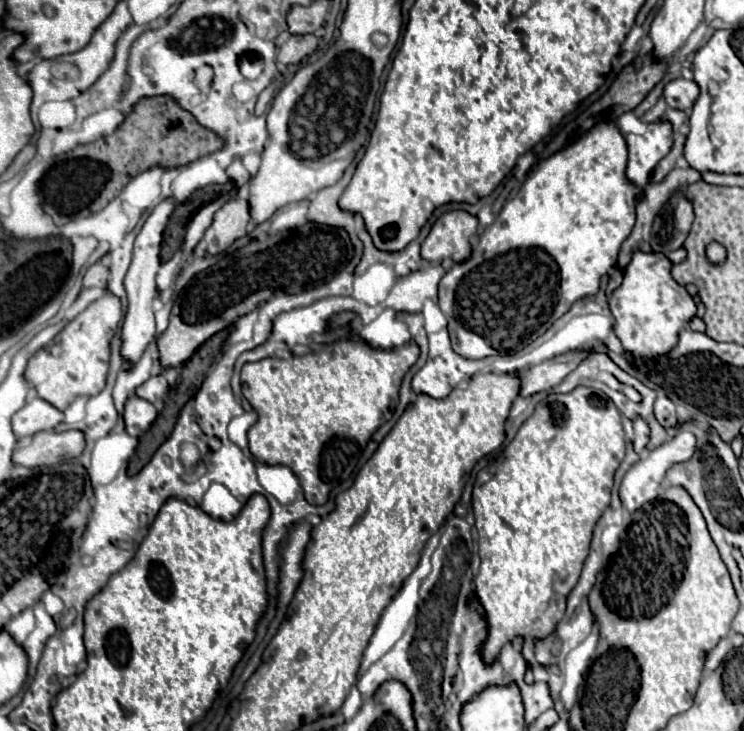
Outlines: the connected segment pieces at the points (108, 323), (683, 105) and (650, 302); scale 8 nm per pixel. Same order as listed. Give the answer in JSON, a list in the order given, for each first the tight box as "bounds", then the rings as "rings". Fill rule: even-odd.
[{"bounds":[25,294,121,410],"rings":[[[105,294],[73,318],[47,346],[33,354],[25,370],[25,380],[37,390],[37,396],[57,410],[65,410],[77,396],[97,396],[105,388],[111,354],[109,344],[119,328],[121,316],[119,298]]]},{"bounds":[663,78,699,110],"rings":[[[677,78],[677,80],[671,80],[665,84],[663,96],[671,108],[691,110],[691,106],[695,104],[695,100],[699,96],[699,86],[693,80]]]},{"bounds":[609,252,697,358],"rings":[[[635,252],[625,268],[623,282],[613,290],[609,306],[615,318],[615,336],[621,340],[623,350],[639,358],[655,358],[671,352],[679,342],[679,332],[695,316],[697,306],[689,292],[679,286],[671,276],[671,262],[659,252]]]}]

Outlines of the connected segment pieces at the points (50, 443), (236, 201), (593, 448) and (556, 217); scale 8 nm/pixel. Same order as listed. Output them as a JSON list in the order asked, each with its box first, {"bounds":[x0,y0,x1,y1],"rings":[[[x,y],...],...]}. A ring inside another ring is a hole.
[{"bounds":[13,430,85,468],"rings":[[[77,430],[69,432],[39,432],[33,436],[31,444],[25,448],[17,448],[13,452],[13,464],[33,468],[33,466],[49,466],[63,460],[77,458],[85,448],[85,438]]]},{"bounds":[205,198,251,254],"rings":[[[231,198],[217,214],[211,228],[205,232],[209,254],[223,252],[233,240],[245,236],[251,228],[251,212],[247,198]]]},{"bounds":[471,386,625,662],"rings":[[[577,386],[575,390],[571,390],[567,394],[549,394],[545,400],[541,400],[535,406],[535,412],[521,424],[521,428],[519,428],[517,436],[513,438],[513,442],[497,456],[497,460],[493,460],[489,466],[478,473],[471,504],[473,504],[473,512],[475,512],[475,528],[479,532],[479,558],[481,558],[479,574],[475,576],[475,592],[479,596],[479,602],[485,606],[487,620],[489,620],[489,638],[487,638],[487,642],[483,646],[483,660],[485,662],[493,662],[499,656],[501,648],[507,642],[515,640],[519,634],[525,636],[525,638],[535,640],[535,638],[545,638],[547,634],[551,634],[555,630],[555,624],[565,614],[567,594],[577,584],[583,562],[585,562],[585,558],[589,554],[589,542],[591,542],[593,526],[597,524],[603,510],[609,506],[611,488],[613,488],[613,474],[615,474],[619,462],[623,460],[623,456],[625,456],[625,432],[623,432],[619,410],[611,402],[611,398],[607,398],[603,394],[597,394],[593,388]]]},{"bounds":[439,122,639,360],"rings":[[[613,122],[595,124],[577,142],[539,162],[517,196],[503,206],[495,222],[483,232],[471,260],[453,264],[439,282],[439,308],[447,318],[451,346],[459,356],[481,360],[511,352],[511,344],[517,350],[533,332],[543,326],[549,328],[577,300],[599,292],[601,276],[615,268],[619,246],[635,224],[635,196],[639,188],[625,178],[625,166],[627,144]]]}]

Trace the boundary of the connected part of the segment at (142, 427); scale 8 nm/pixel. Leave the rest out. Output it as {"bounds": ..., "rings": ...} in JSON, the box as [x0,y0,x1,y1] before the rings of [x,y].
{"bounds":[125,396,157,436],"rings":[[[129,396],[125,402],[125,428],[131,436],[141,436],[145,430],[149,430],[149,426],[153,424],[153,420],[157,418],[157,410],[151,402],[139,398],[139,396]]]}

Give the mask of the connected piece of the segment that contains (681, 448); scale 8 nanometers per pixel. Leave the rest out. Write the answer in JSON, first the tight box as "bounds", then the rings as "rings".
{"bounds":[619,428,695,512],"rings":[[[683,428],[683,430],[679,430],[669,442],[665,442],[663,446],[659,446],[659,448],[647,452],[647,454],[643,454],[643,458],[641,458],[635,466],[631,466],[631,468],[627,470],[627,474],[625,474],[623,482],[621,482],[619,498],[621,498],[623,508],[629,510],[629,512],[639,510],[639,508],[649,500],[649,496],[659,490],[665,472],[667,472],[675,462],[685,462],[687,458],[691,458],[693,452],[695,452],[695,434],[693,434],[691,430],[687,430],[687,428]]]}

